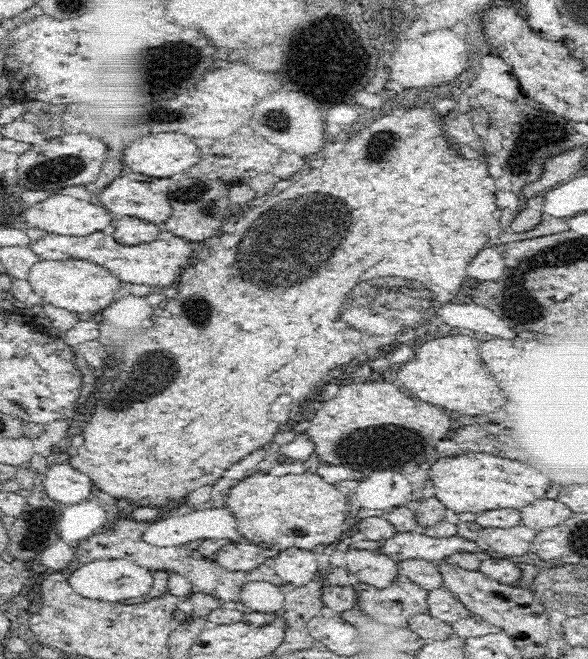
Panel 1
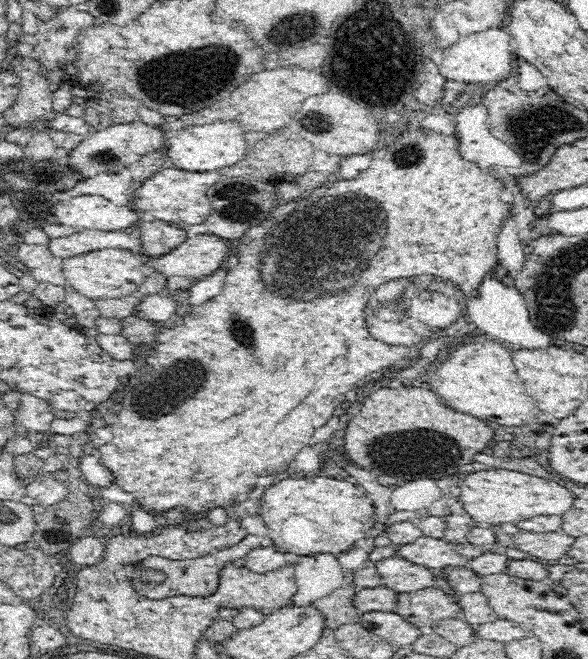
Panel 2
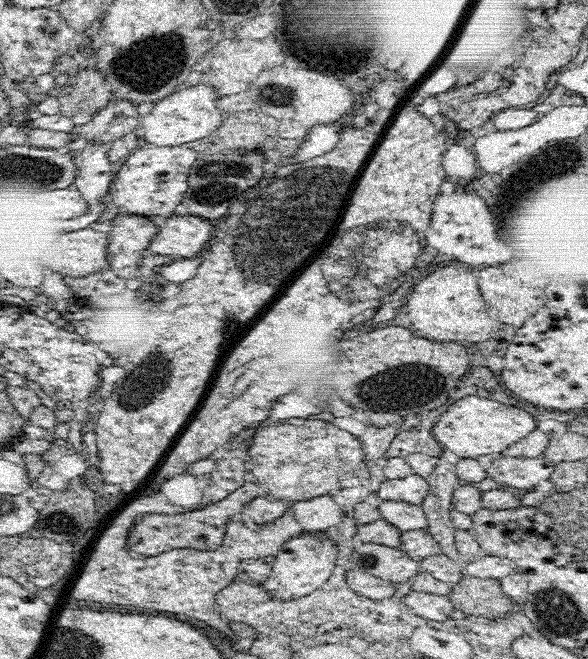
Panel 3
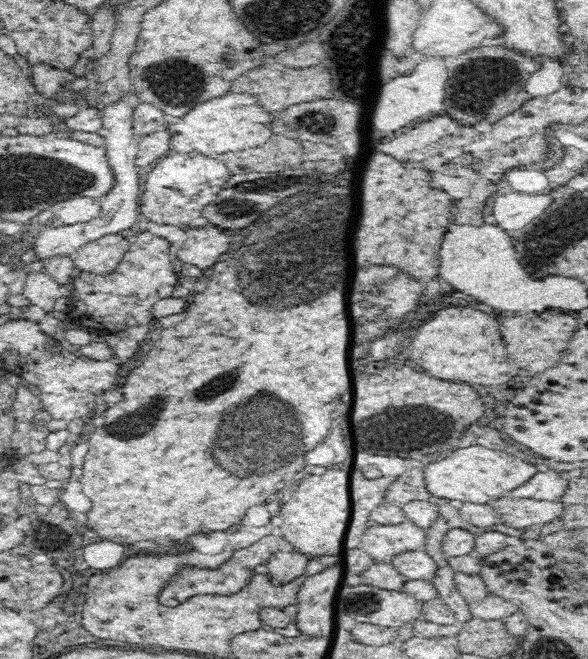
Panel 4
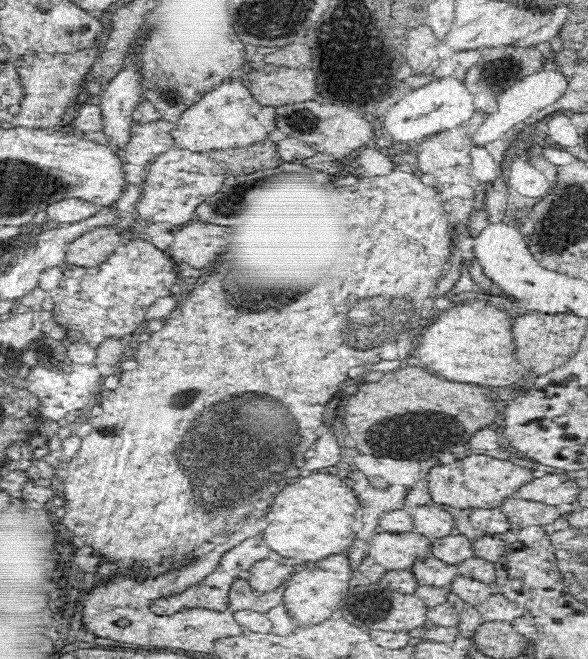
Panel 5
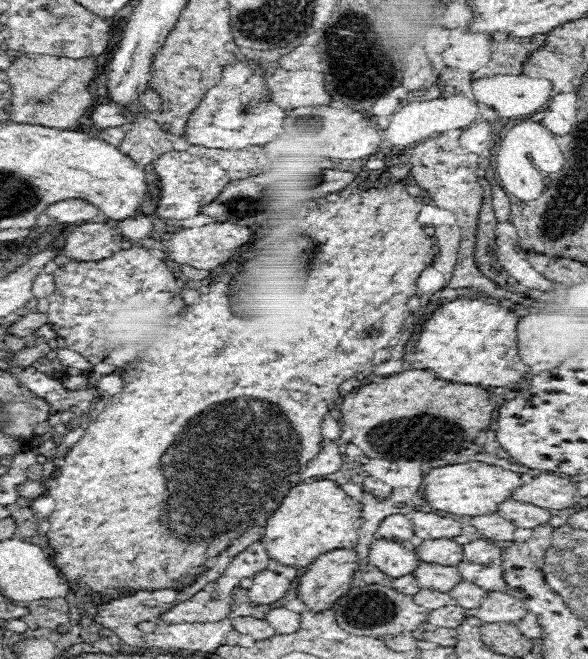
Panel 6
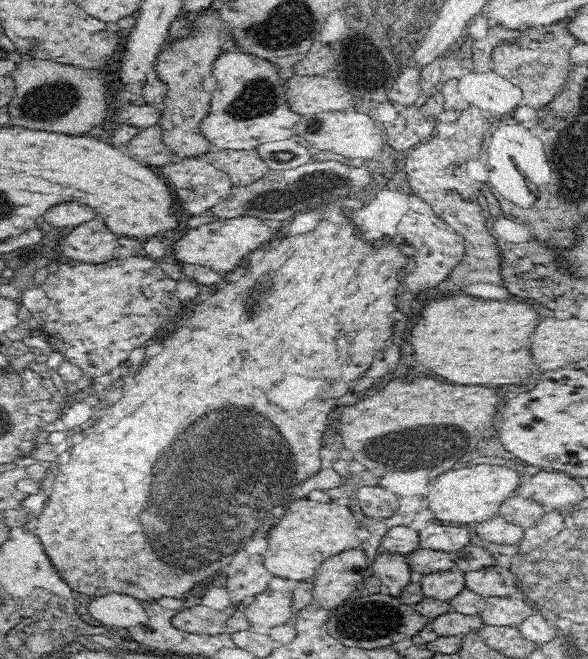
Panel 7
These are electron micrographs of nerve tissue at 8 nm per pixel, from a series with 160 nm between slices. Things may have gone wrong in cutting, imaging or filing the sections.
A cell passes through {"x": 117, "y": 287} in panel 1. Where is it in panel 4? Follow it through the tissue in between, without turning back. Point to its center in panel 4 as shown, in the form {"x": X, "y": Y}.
{"x": 103, "y": 256}

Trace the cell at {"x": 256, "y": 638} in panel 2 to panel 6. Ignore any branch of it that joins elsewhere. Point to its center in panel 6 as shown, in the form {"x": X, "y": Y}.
{"x": 330, "y": 578}

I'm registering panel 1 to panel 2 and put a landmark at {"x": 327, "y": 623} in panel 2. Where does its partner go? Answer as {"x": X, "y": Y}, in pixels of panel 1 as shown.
{"x": 301, "y": 623}

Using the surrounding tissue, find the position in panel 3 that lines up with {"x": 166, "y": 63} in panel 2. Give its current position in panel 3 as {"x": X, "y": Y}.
{"x": 127, "y": 47}

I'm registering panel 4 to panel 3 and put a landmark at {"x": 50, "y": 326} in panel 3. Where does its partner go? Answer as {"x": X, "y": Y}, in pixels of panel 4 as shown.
{"x": 63, "y": 340}

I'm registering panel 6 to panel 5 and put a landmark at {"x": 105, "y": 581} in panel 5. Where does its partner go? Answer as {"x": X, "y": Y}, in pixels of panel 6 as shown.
{"x": 105, "y": 581}

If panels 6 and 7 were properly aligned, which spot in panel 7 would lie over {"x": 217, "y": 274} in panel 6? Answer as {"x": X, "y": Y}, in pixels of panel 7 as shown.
{"x": 221, "y": 272}

